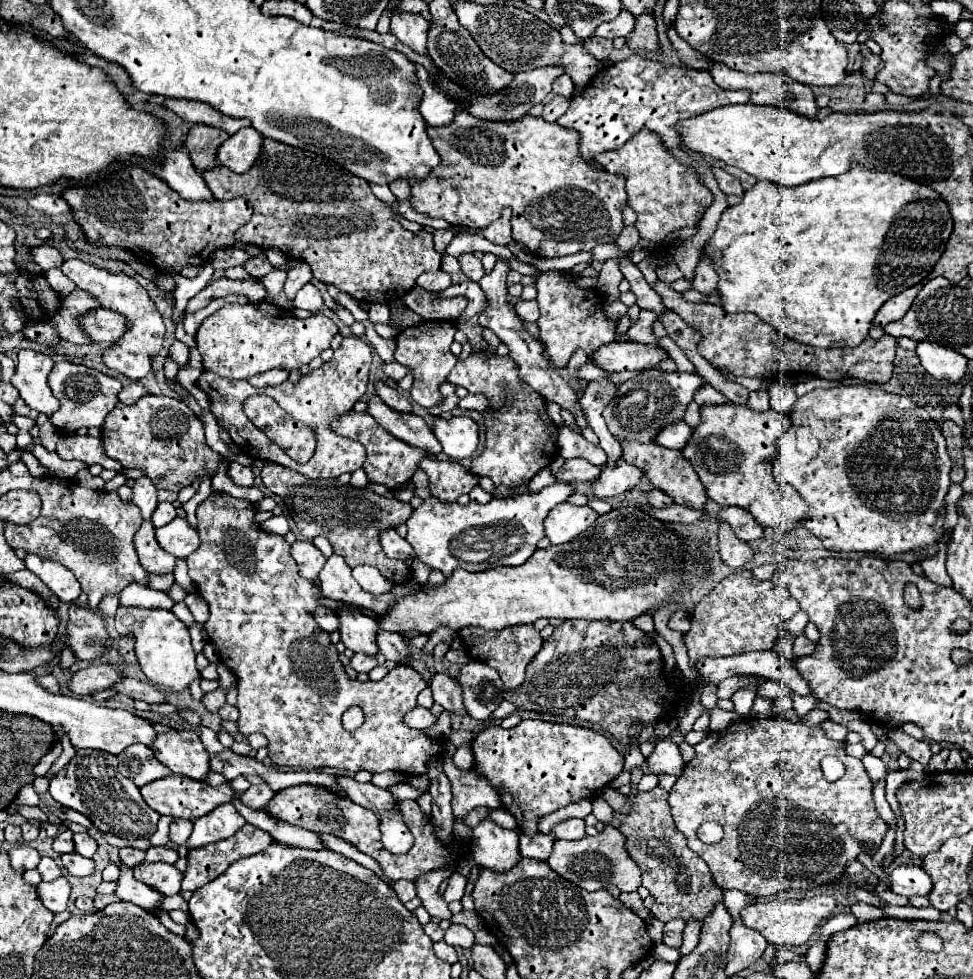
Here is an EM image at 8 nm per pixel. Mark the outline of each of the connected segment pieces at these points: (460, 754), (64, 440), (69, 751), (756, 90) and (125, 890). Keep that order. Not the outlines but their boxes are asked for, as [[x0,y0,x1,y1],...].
[[452,745,474,771],[56,435,122,469],[46,731,76,781],[710,63,818,119],[114,869,162,911]]

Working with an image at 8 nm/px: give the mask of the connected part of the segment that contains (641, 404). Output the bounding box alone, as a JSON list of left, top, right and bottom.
[604,371,706,443]

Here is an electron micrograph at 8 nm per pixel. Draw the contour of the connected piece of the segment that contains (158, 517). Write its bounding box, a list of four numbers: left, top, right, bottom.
[152,503,176,527]

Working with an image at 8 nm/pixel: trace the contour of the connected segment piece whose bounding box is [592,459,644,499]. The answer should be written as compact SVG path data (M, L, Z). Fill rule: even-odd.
M624 459L618 463L618 467L602 467L602 473L594 485L594 495L598 499L608 499L620 493L630 491L634 485L640 483L644 473L632 465L628 465Z

